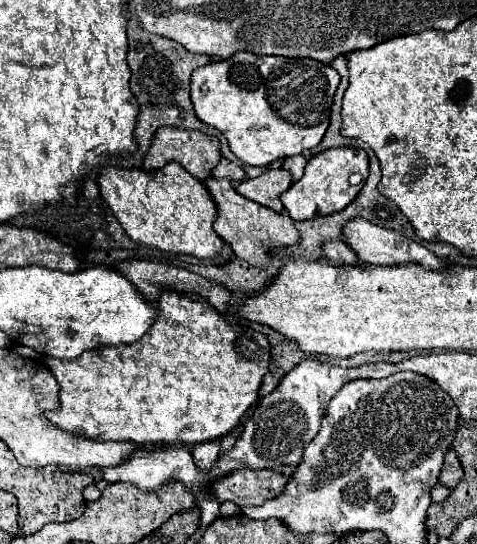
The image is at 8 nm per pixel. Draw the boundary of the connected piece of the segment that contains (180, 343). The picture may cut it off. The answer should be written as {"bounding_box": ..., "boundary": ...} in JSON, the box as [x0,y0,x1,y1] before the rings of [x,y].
{"bounding_box":[45,290,271,446],"boundary":[[[163,290],[161,298],[159,298],[159,306],[157,306],[157,320],[155,320],[153,328],[139,342],[135,342],[131,346],[101,346],[101,348],[85,352],[81,358],[71,360],[71,362],[45,358],[45,364],[49,366],[51,374],[57,378],[57,382],[61,386],[61,392],[59,392],[61,408],[57,412],[47,412],[47,418],[53,424],[59,424],[63,430],[77,434],[77,436],[83,436],[83,438],[89,438],[89,440],[101,440],[101,442],[105,442],[105,440],[133,440],[137,444],[187,446],[187,444],[201,444],[201,442],[223,438],[241,422],[243,414],[259,400],[259,386],[261,386],[263,376],[267,374],[269,364],[271,364],[271,346],[269,346],[269,340],[265,334],[255,332],[251,328],[241,328],[241,326],[229,324],[215,310],[215,306],[211,306],[211,302],[207,302],[207,298],[179,294],[175,290]]]}

